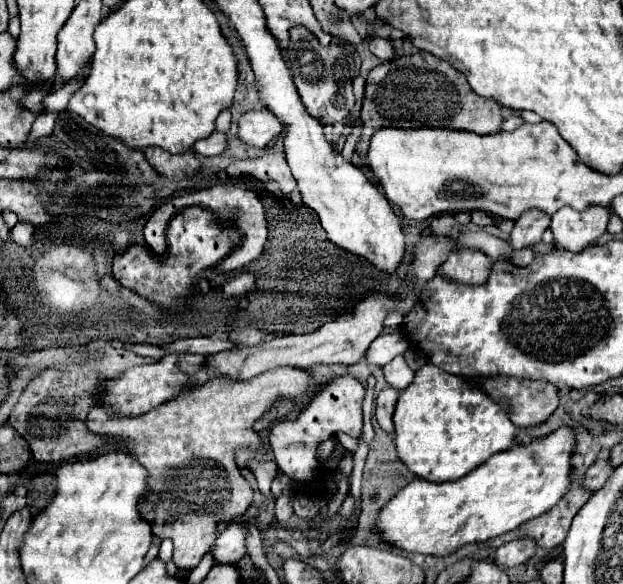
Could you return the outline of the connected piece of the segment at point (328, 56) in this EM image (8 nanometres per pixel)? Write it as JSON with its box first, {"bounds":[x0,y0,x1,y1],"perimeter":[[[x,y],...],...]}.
{"bounds":[286,27,356,125],"perimeter":[[[294,27],[290,31],[290,49],[286,55],[288,69],[294,77],[294,83],[304,107],[322,125],[334,125],[342,121],[354,105],[352,77],[356,75],[356,65],[352,57],[354,53],[348,51],[344,45],[322,47],[318,39],[304,27],[302,29]]]}

